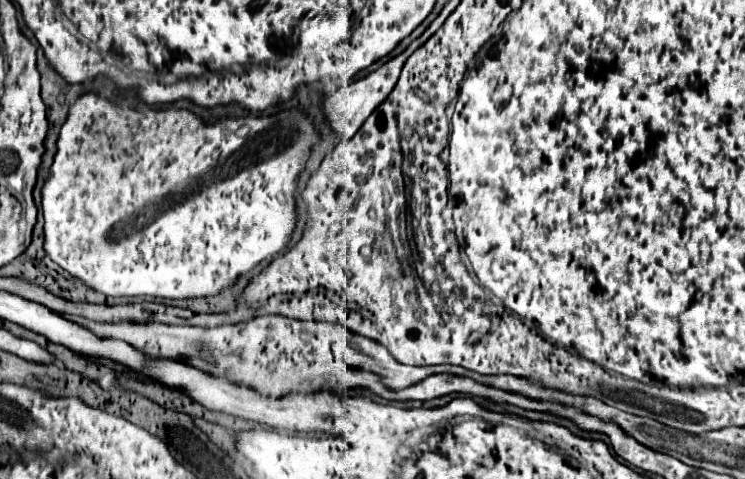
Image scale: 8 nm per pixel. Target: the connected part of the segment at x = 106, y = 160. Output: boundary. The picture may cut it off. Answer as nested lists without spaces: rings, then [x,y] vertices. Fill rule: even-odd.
[[[96,93],[82,95],[72,107],[66,123],[60,129],[58,137],[58,153],[54,157],[54,163],[50,167],[50,179],[44,183],[42,189],[42,210],[44,216],[44,251],[50,255],[54,263],[58,263],[62,269],[66,269],[76,279],[84,281],[88,287],[110,295],[110,297],[164,297],[164,299],[188,299],[188,297],[208,297],[220,293],[220,289],[232,285],[240,275],[250,273],[260,261],[272,259],[274,255],[282,253],[288,245],[290,233],[296,223],[296,211],[294,211],[294,199],[292,191],[296,189],[296,177],[302,171],[304,161],[310,155],[310,147],[318,143],[318,135],[314,127],[310,125],[310,119],[300,111],[282,111],[274,117],[240,117],[232,119],[238,123],[222,121],[218,125],[202,125],[194,115],[180,109],[164,109],[154,111],[148,107],[142,109],[128,109],[120,103],[108,103]],[[244,127],[250,129],[250,133],[244,137]],[[234,155],[242,155],[246,161],[236,163]]]

